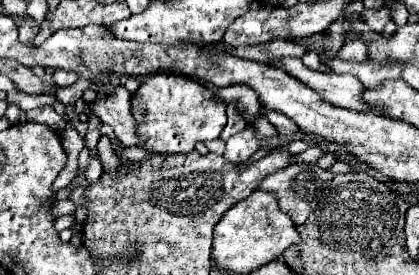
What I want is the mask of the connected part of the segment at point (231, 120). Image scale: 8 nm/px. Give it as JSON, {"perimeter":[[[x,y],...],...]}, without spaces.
{"perimeter":[[[230,104],[230,106],[226,108],[226,114],[228,114],[228,124],[226,124],[226,128],[222,130],[222,134],[220,134],[220,138],[222,138],[222,140],[228,140],[232,134],[236,134],[236,132],[240,132],[240,130],[244,130],[244,128],[246,128],[244,118],[236,112],[234,104]]]}

